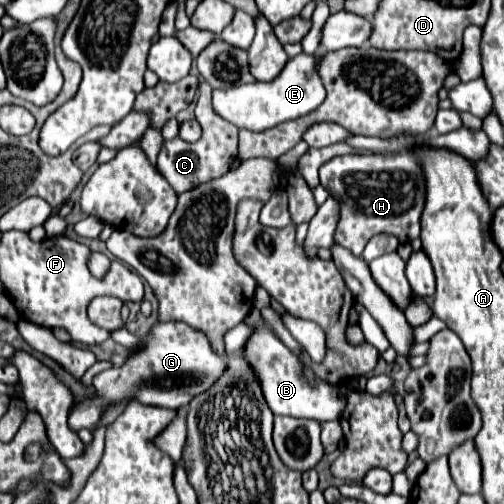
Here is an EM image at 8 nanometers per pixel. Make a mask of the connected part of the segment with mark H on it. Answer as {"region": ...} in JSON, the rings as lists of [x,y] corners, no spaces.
{"region":[[[407,154],[399,156],[335,156],[319,168],[321,184],[341,204],[341,218],[335,230],[335,242],[355,256],[361,256],[371,236],[387,232],[399,238],[399,242],[411,242],[419,238],[419,214],[423,210],[423,174],[415,158]]]}

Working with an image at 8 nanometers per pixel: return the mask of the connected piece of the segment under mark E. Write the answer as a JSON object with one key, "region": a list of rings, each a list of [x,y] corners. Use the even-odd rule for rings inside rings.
{"region":[[[319,52],[313,56],[299,54],[287,62],[279,78],[271,82],[253,82],[253,84],[239,84],[227,90],[213,90],[213,106],[215,112],[225,118],[227,122],[235,124],[237,128],[247,128],[253,132],[263,132],[273,128],[281,122],[295,120],[313,112],[325,100],[325,88],[321,78],[315,74]]]}

